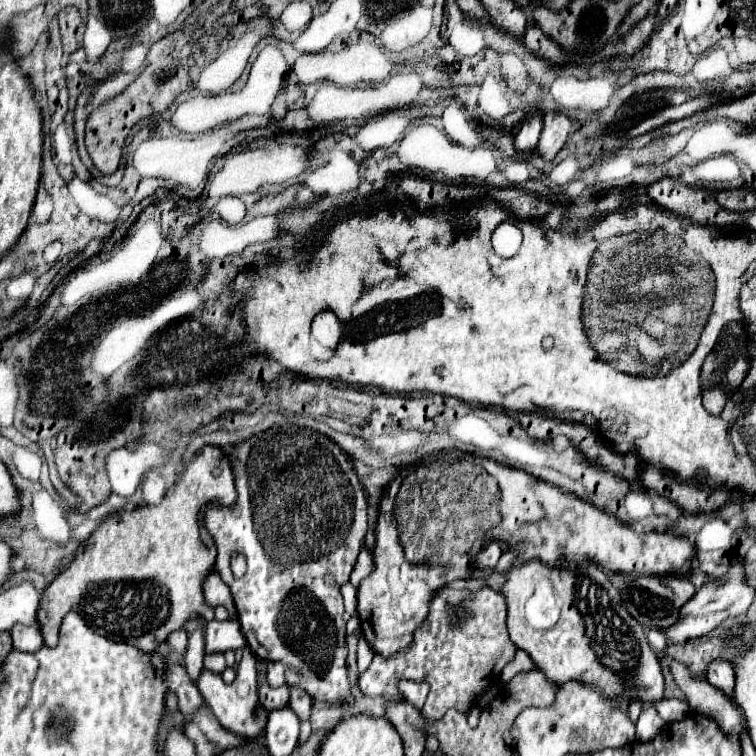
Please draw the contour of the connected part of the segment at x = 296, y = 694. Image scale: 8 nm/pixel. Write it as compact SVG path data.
M290 688L290 702L288 706L296 712L296 716L300 720L308 720L310 718L310 706L312 706L312 698L302 690L302 688Z

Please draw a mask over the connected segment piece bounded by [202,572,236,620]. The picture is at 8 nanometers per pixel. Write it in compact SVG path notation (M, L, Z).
M210 572L204 580L204 600L206 606L226 606L230 610L230 616L236 620L236 612L234 612L234 602L230 596L230 588L226 588L226 584L220 580L220 576L216 576L216 572Z

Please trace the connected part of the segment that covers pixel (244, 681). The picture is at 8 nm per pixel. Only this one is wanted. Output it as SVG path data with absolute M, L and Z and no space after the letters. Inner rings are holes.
M244 648L244 658L240 660L236 668L236 680L228 685L220 674L208 670L202 670L200 678L196 680L196 686L206 702L206 706L212 710L216 720L222 724L222 728L238 734L238 736L258 736L266 728L268 712L258 702L256 694L256 656L250 652L250 648Z

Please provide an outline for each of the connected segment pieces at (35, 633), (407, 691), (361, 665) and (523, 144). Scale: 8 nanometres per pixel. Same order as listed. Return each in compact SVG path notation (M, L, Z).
M14 624L14 630L10 630L10 636L12 636L12 648L20 652L36 652L44 646L38 626Z
M400 680L398 682L398 692L402 694L402 698L410 704L414 704L414 708L422 708L426 696L428 696L428 688L426 682L412 682L412 680Z
M362 638L362 642L358 644L358 670L360 670L360 672L366 670L368 664L372 662L372 658L374 658L374 654L372 654L370 646L368 646L368 644L364 642L364 638Z
M540 114L528 116L528 118L522 122L518 134L514 136L514 146L516 146L518 150L534 150L536 144L538 144L540 132L542 132L542 118L540 118Z

